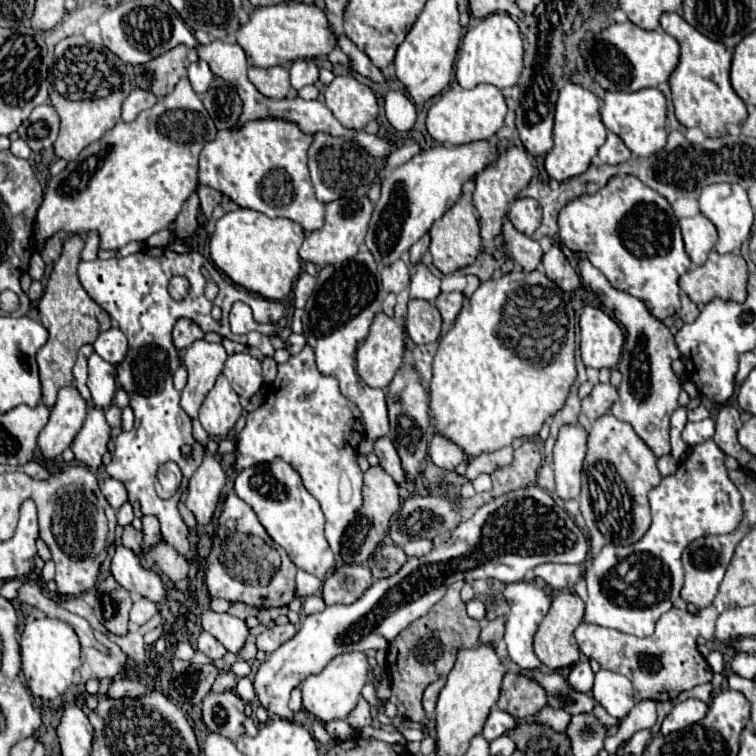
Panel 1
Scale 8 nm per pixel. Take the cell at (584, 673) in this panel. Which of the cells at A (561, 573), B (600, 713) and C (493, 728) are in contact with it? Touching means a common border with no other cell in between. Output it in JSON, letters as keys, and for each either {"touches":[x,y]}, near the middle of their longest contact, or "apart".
{"A":"apart","B":"apart","C":"apart"}

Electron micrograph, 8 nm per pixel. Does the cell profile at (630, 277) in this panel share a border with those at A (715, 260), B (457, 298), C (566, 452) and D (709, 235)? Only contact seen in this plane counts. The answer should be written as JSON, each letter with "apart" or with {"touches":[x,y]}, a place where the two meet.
{"A":{"touches":[680,276]},"B":"apart","C":"apart","D":{"touches":[687,253]}}

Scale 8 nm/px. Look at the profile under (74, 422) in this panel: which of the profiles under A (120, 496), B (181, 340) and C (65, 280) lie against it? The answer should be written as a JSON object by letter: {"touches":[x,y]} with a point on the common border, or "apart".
{"A":"apart","B":"apart","C":{"touches":[57,394]}}

